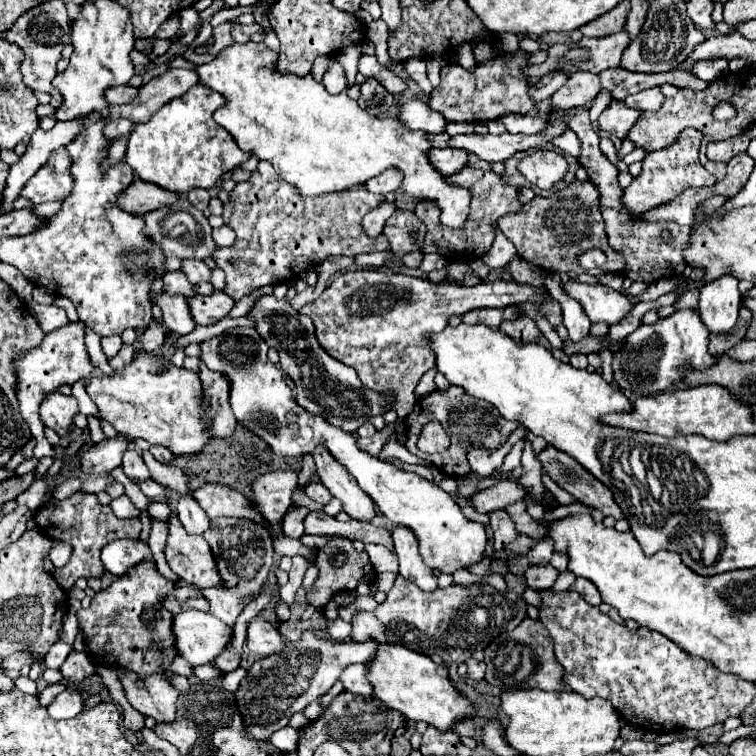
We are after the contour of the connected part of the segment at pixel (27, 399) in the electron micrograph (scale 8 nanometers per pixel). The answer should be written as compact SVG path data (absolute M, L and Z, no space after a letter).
M80 320L68 322L66 326L46 334L44 342L38 348L22 354L16 360L16 376L18 376L16 392L18 392L18 400L20 400L20 412L22 412L22 418L26 420L26 424L30 426L30 432L36 440L36 448L34 448L36 458L44 458L44 456L54 458L54 448L44 438L44 424L38 416L38 406L42 402L42 394L54 392L64 384L74 384L78 380L90 378L90 374L96 370L90 356L88 356L84 336L86 336L86 324L84 322L80 322Z

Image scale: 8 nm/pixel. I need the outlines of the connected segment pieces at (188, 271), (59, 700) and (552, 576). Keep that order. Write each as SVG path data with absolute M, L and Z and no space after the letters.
M182 260L182 272L188 276L192 284L210 282L212 270L202 260Z
M64 690L52 700L52 704L48 706L48 712L56 720L66 720L66 718L78 716L82 708L84 708L82 694L78 690Z
M540 564L540 566L530 566L524 574L526 584L534 590L544 590L544 588L552 588L552 584L558 578L558 570L552 564Z

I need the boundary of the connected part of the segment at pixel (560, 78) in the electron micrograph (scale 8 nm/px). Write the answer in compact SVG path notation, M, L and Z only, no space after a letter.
M552 72L552 74L540 78L538 82L530 84L530 98L534 98L534 104L540 104L544 98L550 98L566 80L568 80L566 74Z

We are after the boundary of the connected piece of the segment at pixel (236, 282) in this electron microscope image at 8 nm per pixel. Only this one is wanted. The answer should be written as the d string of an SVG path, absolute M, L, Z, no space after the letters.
M258 162L258 168L252 172L252 176L246 182L238 182L236 188L230 192L230 202L224 204L224 222L236 232L236 242L228 248L218 248L214 252L214 262L226 272L226 288L224 292L232 300L240 300L242 296L250 294L256 288L262 288L266 284L280 284L284 280L296 278L302 272L314 268L320 264L326 256L354 256L362 252L380 252L388 250L388 242L384 236L378 236L376 240L370 240L362 230L362 218L368 214L368 208L376 208L380 204L380 196L368 194L364 186L354 186L344 192L334 194L322 194L322 196L302 196L294 186L290 186L286 180L278 178L274 174L274 168L270 162Z

